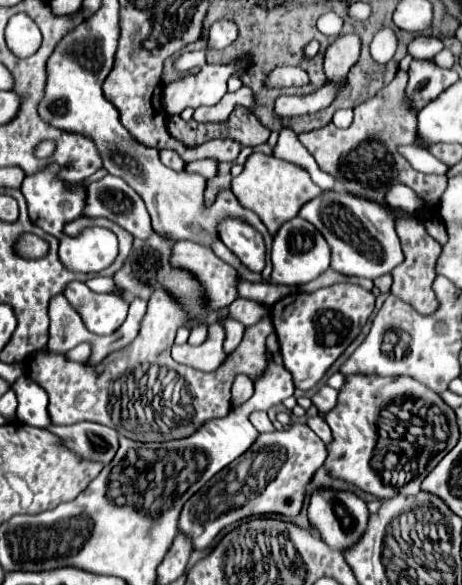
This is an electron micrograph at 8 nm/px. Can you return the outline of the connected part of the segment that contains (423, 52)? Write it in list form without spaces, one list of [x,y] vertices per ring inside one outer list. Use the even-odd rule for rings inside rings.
[[[417,36],[409,46],[407,46],[407,52],[413,56],[413,58],[419,58],[419,60],[429,60],[433,58],[437,52],[443,50],[443,44],[439,38],[431,38],[431,36]]]

